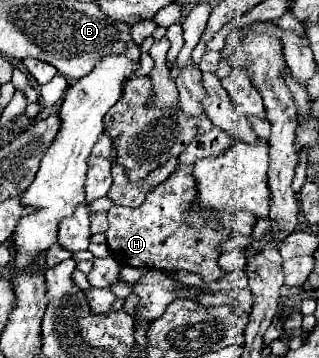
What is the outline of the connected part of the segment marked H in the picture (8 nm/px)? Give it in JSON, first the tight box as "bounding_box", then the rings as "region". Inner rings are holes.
{"bounding_box":[106,164,256,284],"region":[[[178,164],[174,174],[164,180],[164,184],[152,188],[138,208],[112,206],[108,210],[110,228],[106,230],[106,244],[122,266],[154,268],[164,272],[186,270],[198,274],[206,284],[216,282],[226,274],[218,266],[222,242],[228,242],[236,234],[252,236],[256,218],[246,212],[240,212],[240,216],[238,212],[228,212],[228,216],[220,216],[220,224],[224,224],[224,228],[212,228],[212,224],[208,224],[208,228],[192,228],[190,224],[184,224],[184,212],[192,208],[192,200],[196,198],[196,180],[188,178],[190,174],[192,166]]]}

